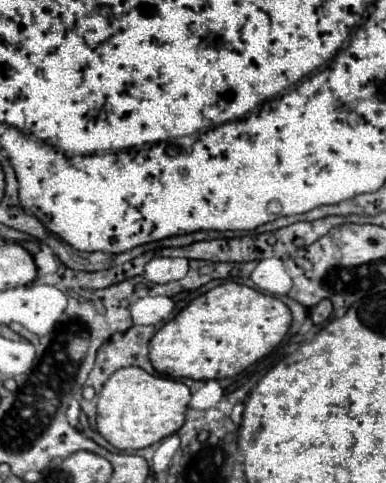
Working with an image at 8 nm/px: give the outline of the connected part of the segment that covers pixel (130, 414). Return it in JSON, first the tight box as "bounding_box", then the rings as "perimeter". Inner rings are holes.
{"bounding_box":[96,366,190,450],"perimeter":[[[136,366],[120,368],[106,380],[100,392],[96,428],[114,448],[140,450],[178,432],[184,424],[188,402],[190,390],[186,384],[172,378],[152,376]]]}

